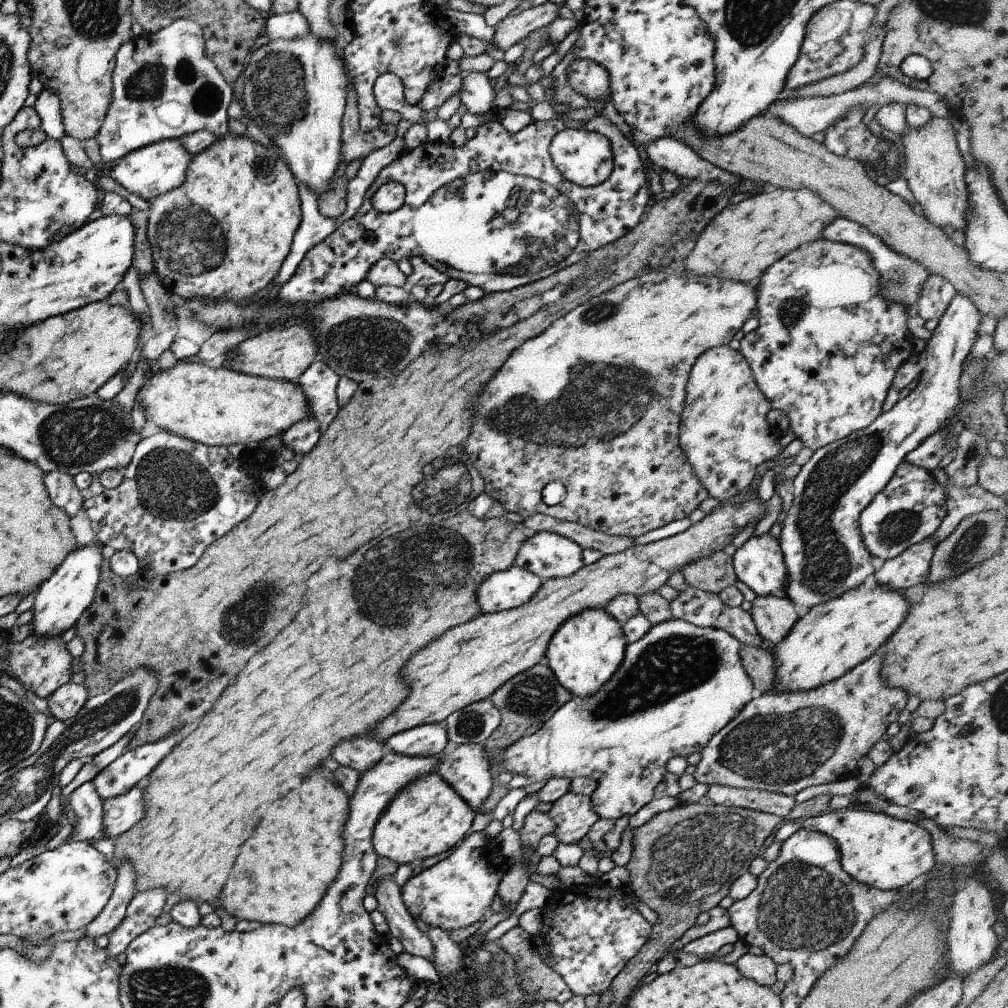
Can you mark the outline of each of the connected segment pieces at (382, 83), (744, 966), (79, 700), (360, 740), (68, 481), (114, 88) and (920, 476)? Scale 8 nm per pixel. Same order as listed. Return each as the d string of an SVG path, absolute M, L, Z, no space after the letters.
M391 73L378 75L372 86L374 101L380 109L398 112L401 119L415 124L421 120L422 111L416 105L405 102L401 81Z
M748 952L741 955L732 964L745 978L759 986L770 987L775 982L776 964L764 954L753 955Z
M70 680L62 684L46 698L52 720L62 721L71 718L90 694L85 686L72 683Z
M355 736L349 740L341 740L341 744L333 746L331 758L337 764L343 764L360 773L375 764L385 754L382 744L376 740L363 738L363 736Z
M51 471L44 473L42 481L52 506L64 510L69 518L74 516L82 506L82 500L73 477L65 471Z
M177 19L153 34L132 36L117 49L110 76L110 101L95 136L101 162L113 162L145 145L179 139L197 131L207 131L216 137L228 132L228 116L225 110L233 98L231 84L221 76L203 51L201 29L197 21Z
M905 460L901 461L893 471L888 483L875 494L873 500L859 513L858 531L867 552L874 558L875 562L882 563L897 557L909 546L929 539L946 515L945 501L942 486L935 480L932 472L909 464Z

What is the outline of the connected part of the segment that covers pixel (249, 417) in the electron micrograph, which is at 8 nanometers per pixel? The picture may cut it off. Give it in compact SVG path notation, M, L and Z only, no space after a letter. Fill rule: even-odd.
M198 360L179 361L166 371L152 367L146 384L135 396L144 410L144 417L157 428L189 440L227 448L231 445L249 447L275 435L283 434L295 422L311 418L306 396L296 383L238 373L225 367L207 368Z

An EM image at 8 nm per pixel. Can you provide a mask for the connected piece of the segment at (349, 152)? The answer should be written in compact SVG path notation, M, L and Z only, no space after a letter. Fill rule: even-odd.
M349 82L346 88L346 103L340 125L340 160L347 164L353 160L362 161L370 152L383 148L393 140L396 133L396 126L389 124L389 136L381 136L381 140L365 140L364 132L361 132L358 127L356 94Z

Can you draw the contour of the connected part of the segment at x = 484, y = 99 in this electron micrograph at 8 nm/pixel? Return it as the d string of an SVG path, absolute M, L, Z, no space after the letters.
M463 71L460 84L460 102L466 106L471 114L485 114L494 109L491 104L495 98L492 88L489 86L486 73Z

